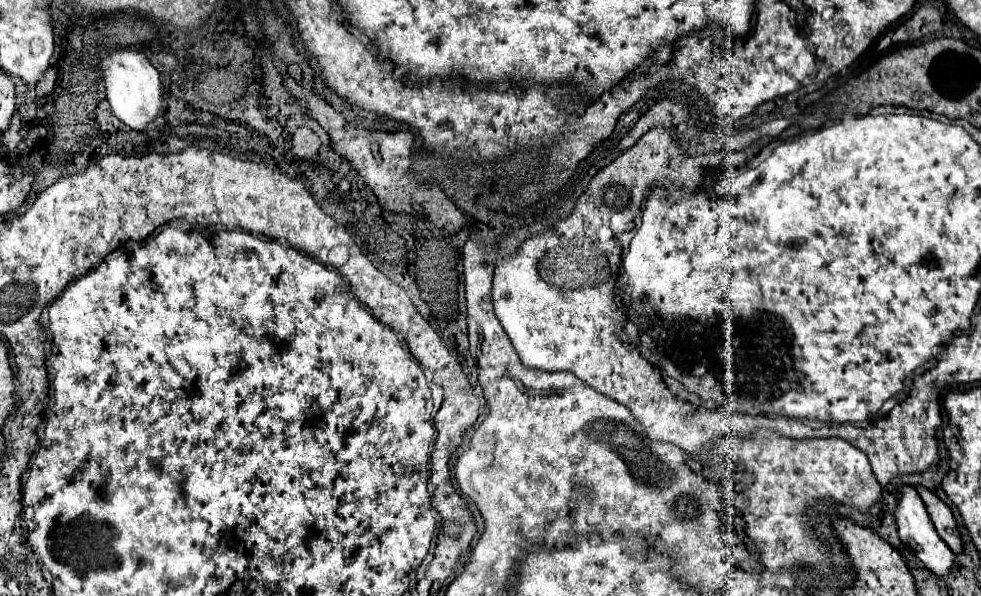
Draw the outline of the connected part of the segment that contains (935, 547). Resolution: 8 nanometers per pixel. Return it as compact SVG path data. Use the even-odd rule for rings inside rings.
M901 486L899 488L899 500L897 500L897 508L895 508L895 522L897 522L897 532L899 532L899 538L905 546L909 546L915 556L937 576L941 574L947 574L951 568L953 568L953 560L955 560L955 554L947 548L947 544L939 538L939 534L935 532L935 526L931 524L931 518L923 506L923 500L921 496L917 494L917 490L913 486Z

